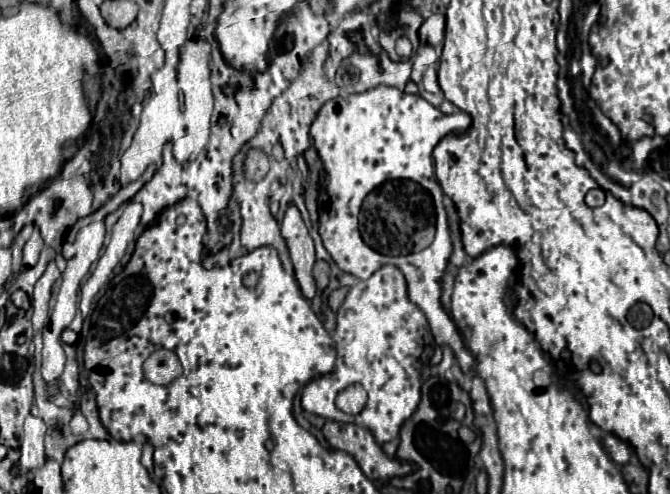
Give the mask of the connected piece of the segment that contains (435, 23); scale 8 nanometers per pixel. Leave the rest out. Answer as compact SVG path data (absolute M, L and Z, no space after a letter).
M431 14L431 16L423 22L423 26L419 28L421 42L427 44L427 46L437 46L437 44L441 44L443 34L445 34L445 16L443 16L443 14Z

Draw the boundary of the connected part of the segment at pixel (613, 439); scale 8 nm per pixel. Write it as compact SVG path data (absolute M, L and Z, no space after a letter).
M605 436L605 438L601 438L601 442L603 442L605 452L611 456L611 460L617 466L625 464L631 458L631 448L623 440L619 440L617 436Z

